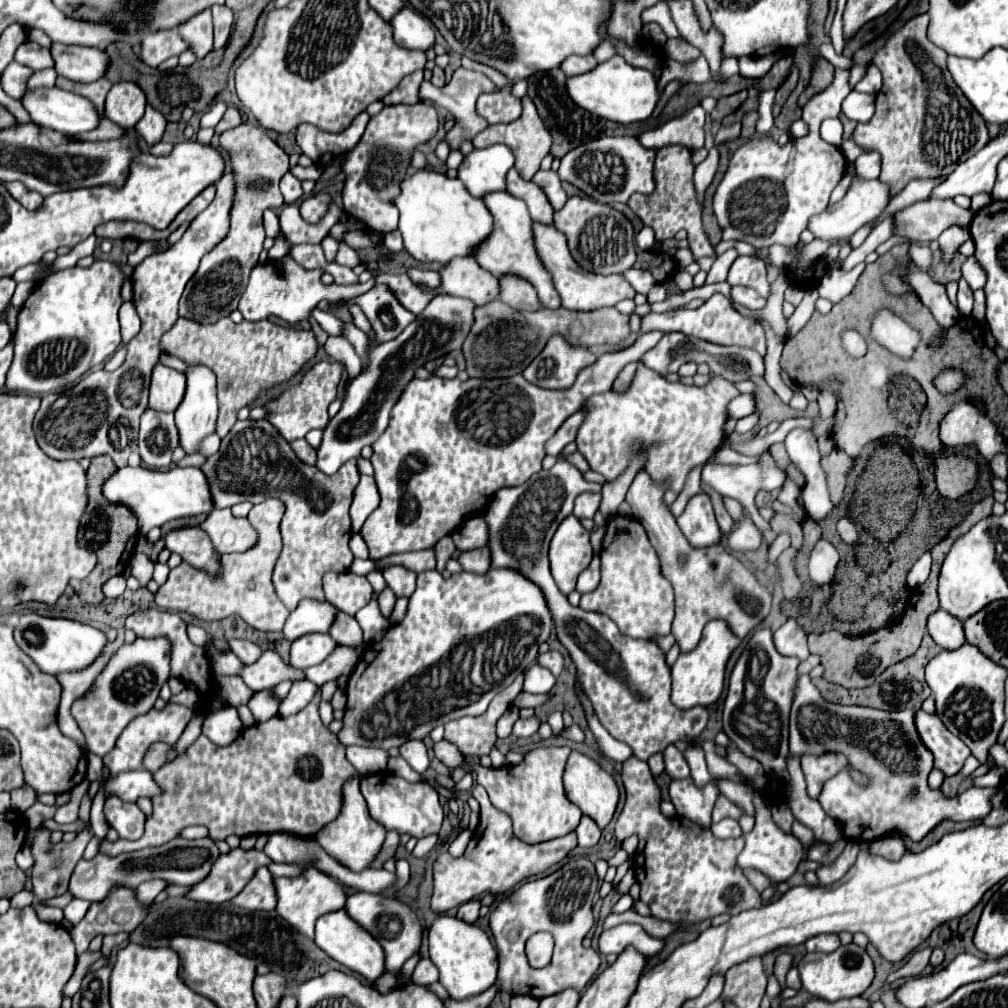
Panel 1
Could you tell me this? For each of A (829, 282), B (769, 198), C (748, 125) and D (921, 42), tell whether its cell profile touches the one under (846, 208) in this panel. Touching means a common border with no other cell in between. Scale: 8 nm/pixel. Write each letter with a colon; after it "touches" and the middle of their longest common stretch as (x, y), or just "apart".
A: apart
B: touches (814, 215)
C: apart
D: touches (887, 184)

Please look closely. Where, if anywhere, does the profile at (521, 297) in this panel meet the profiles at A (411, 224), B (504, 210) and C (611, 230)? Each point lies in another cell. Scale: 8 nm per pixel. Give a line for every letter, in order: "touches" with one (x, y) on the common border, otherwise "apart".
A: apart
B: touches (529, 282)
C: apart

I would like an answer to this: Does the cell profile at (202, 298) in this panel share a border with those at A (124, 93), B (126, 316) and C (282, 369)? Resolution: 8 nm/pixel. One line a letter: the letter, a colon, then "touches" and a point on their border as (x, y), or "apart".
A: apart
B: apart
C: touches (202, 322)

